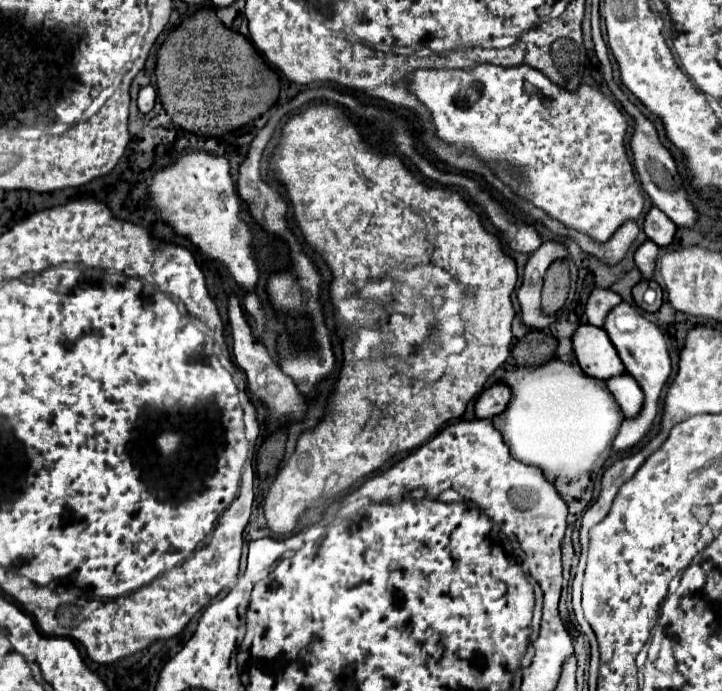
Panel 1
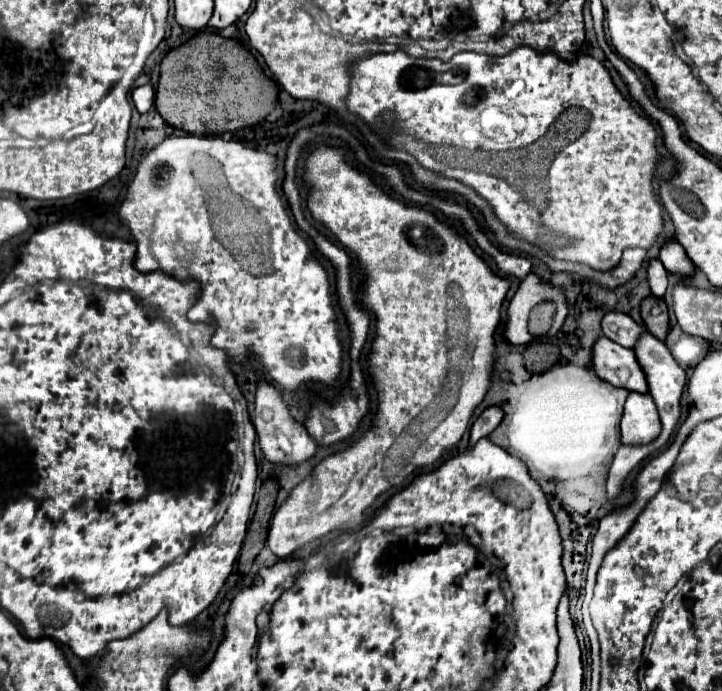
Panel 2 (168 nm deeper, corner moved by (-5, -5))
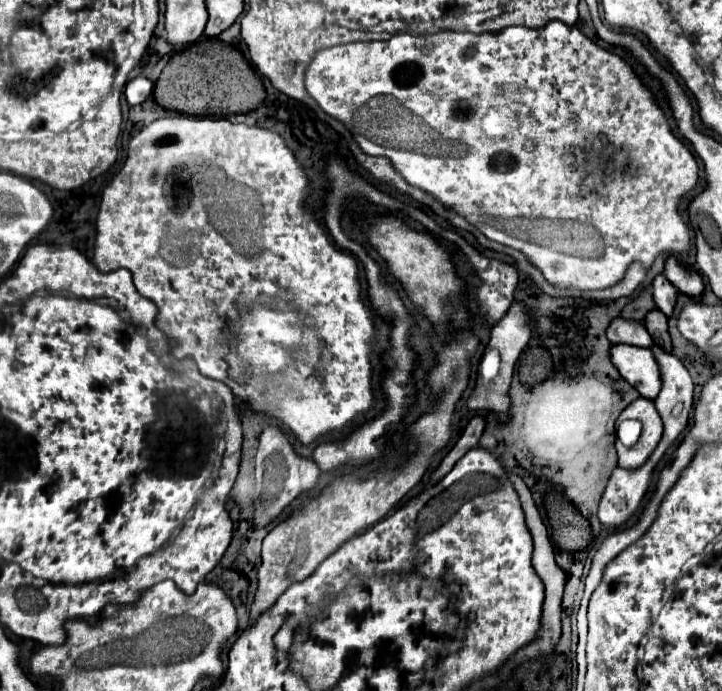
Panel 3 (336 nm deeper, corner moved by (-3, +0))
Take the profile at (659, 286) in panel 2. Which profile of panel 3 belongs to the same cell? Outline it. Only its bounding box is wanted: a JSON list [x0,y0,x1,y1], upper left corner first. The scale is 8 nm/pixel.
[653,275,677,317]

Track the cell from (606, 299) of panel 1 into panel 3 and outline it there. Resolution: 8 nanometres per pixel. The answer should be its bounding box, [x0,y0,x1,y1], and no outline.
[607,317,651,347]

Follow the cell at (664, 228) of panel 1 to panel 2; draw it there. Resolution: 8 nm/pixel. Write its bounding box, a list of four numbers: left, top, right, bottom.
[659,240,695,276]

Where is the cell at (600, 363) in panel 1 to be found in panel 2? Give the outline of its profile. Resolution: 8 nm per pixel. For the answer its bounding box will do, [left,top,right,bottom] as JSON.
[593,336,647,392]

